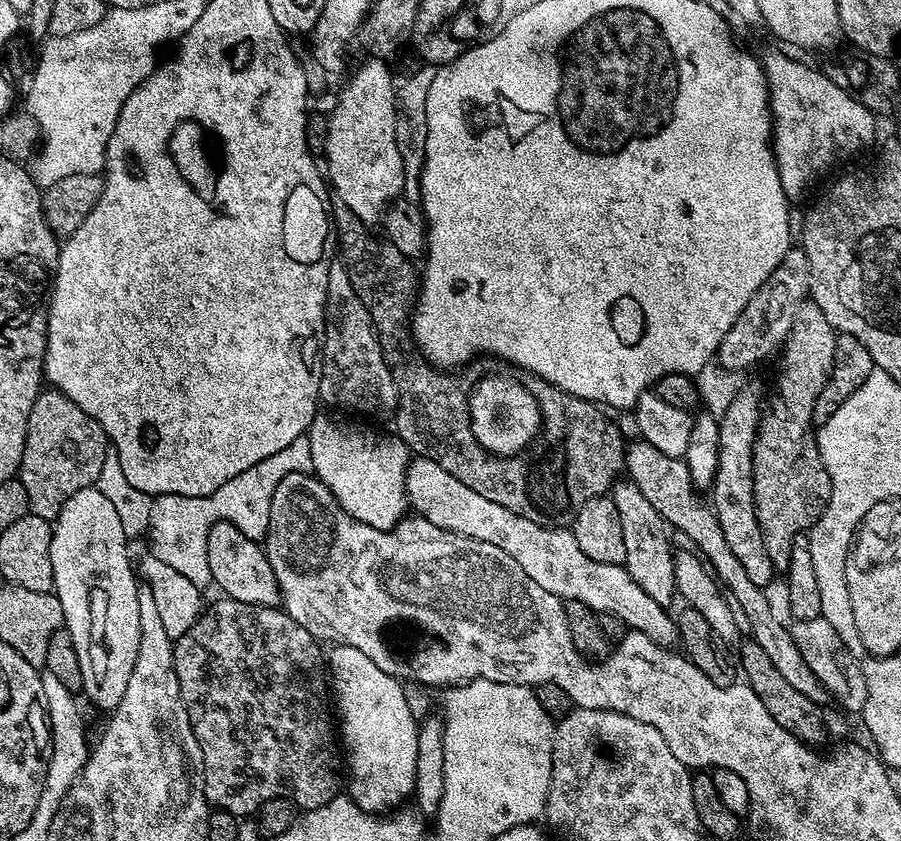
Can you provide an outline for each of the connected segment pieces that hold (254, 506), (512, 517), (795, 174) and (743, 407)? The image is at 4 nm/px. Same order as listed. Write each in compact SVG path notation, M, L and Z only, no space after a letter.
M307 435L294 438L286 450L278 450L278 454L270 454L262 462L258 462L250 470L238 474L238 478L230 478L226 486L218 486L214 494L209 496L175 496L166 494L153 499L150 506L150 526L146 540L152 543L151 555L166 562L166 566L178 570L190 582L201 586L213 583L210 564L207 562L207 535L215 523L225 520L233 523L248 539L260 542L267 537L270 526L270 512L274 492L288 474L312 472L312 455Z
M416 456L409 463L404 485L413 513L447 532L490 542L490 546L506 550L506 554L510 554L510 558L518 562L518 566L522 566L538 586L550 590L550 594L563 601L586 602L586 606L598 614L614 614L622 618L631 631L646 634L660 647L670 648L679 641L675 619L671 614L669 616L662 604L650 598L634 578L630 578L628 569L619 564L599 564L594 562L594 558L586 558L567 527L547 528L538 522L530 522L530 518L522 518L506 510L506 506L482 498L482 494L474 494L470 486L462 486L454 474L446 474L446 470L428 456Z
M784 52L762 56L764 82L768 86L768 109L772 112L772 153L778 166L778 178L789 201L796 199L827 170L831 164L860 152L876 136L877 117L846 90L834 86L819 67L811 68Z
M751 386L745 387L730 403L730 408L720 424L720 453L716 477L710 487L711 507L718 518L718 526L722 526L722 535L730 546L734 558L746 569L746 574L754 586L767 589L768 583L777 575L766 554L766 542L762 542L762 530L758 526L758 514L754 510L754 478L752 477L752 447L756 441L756 431L760 425L762 396Z

